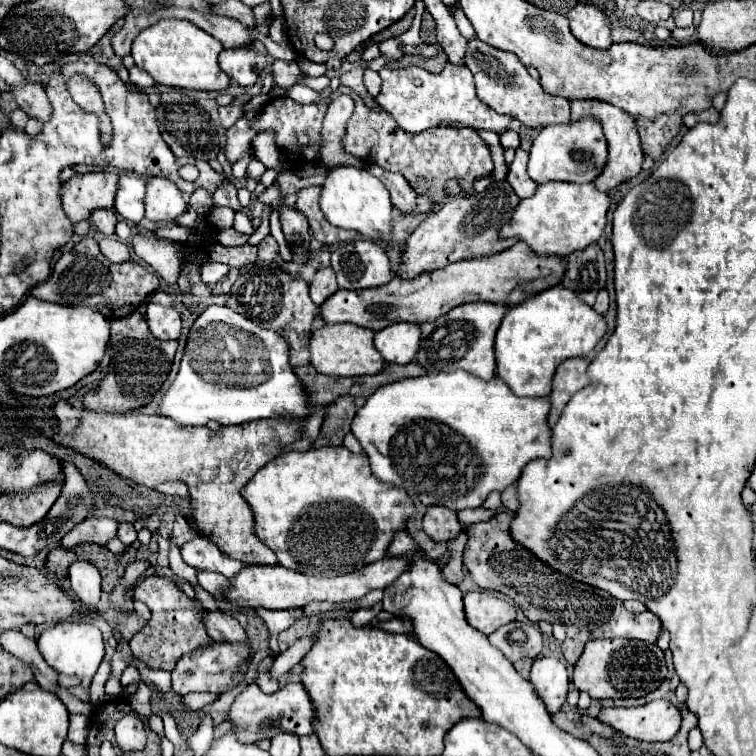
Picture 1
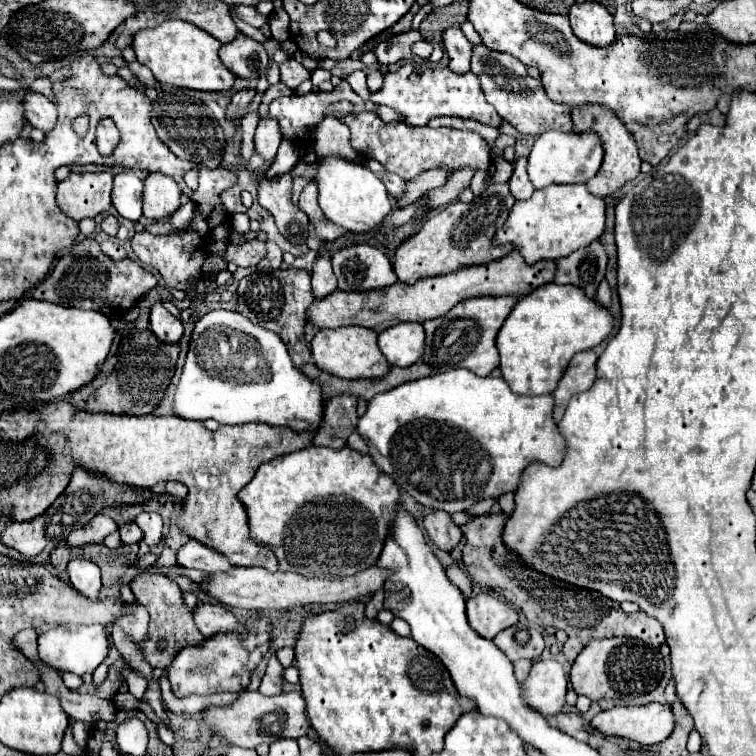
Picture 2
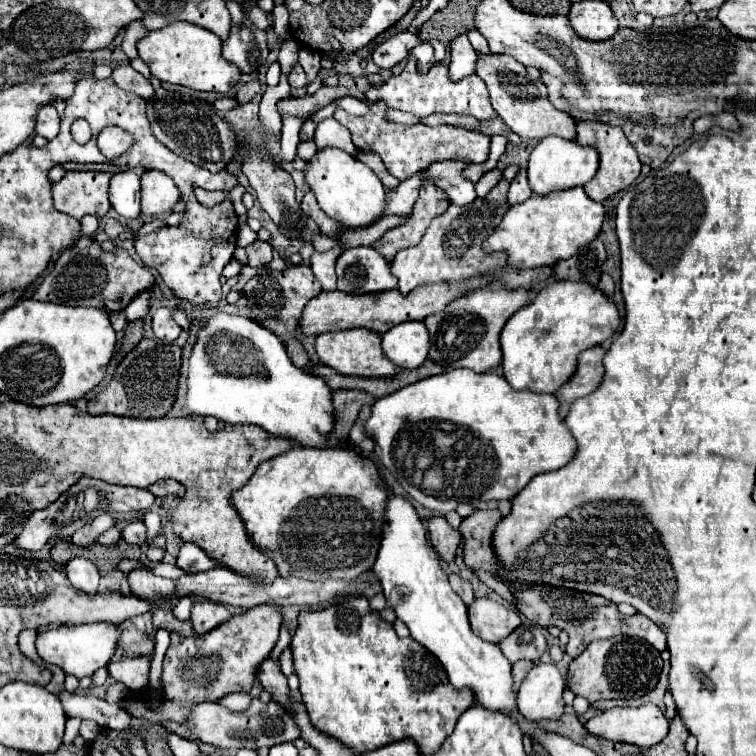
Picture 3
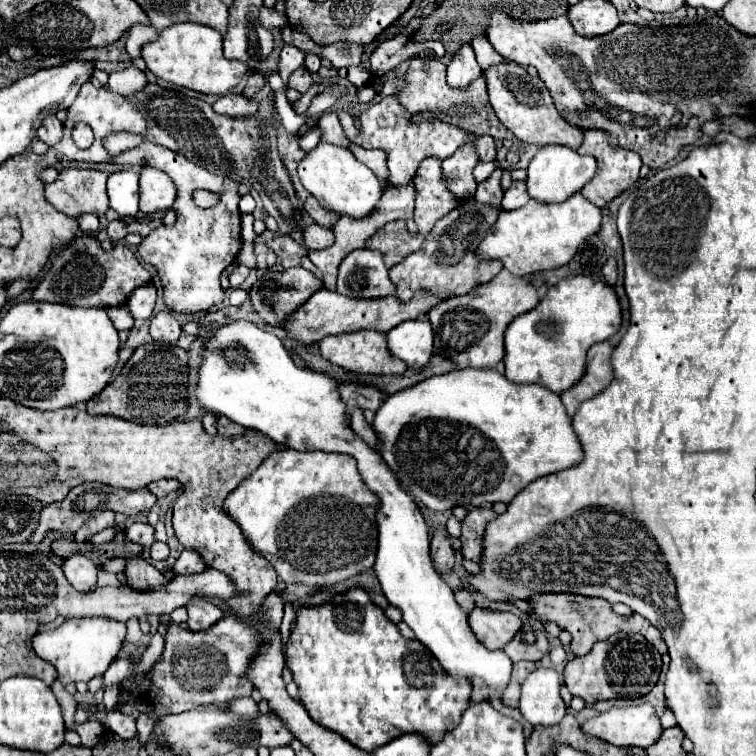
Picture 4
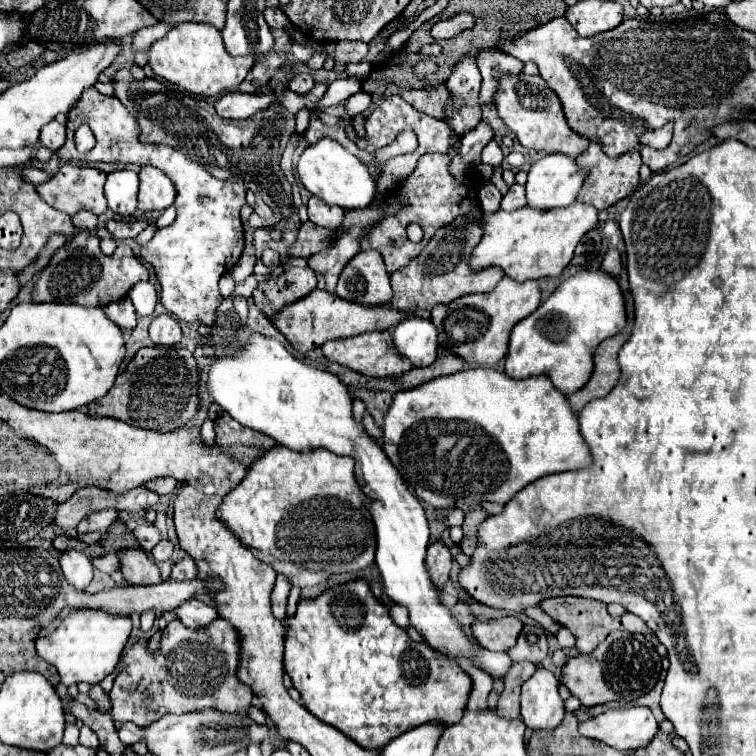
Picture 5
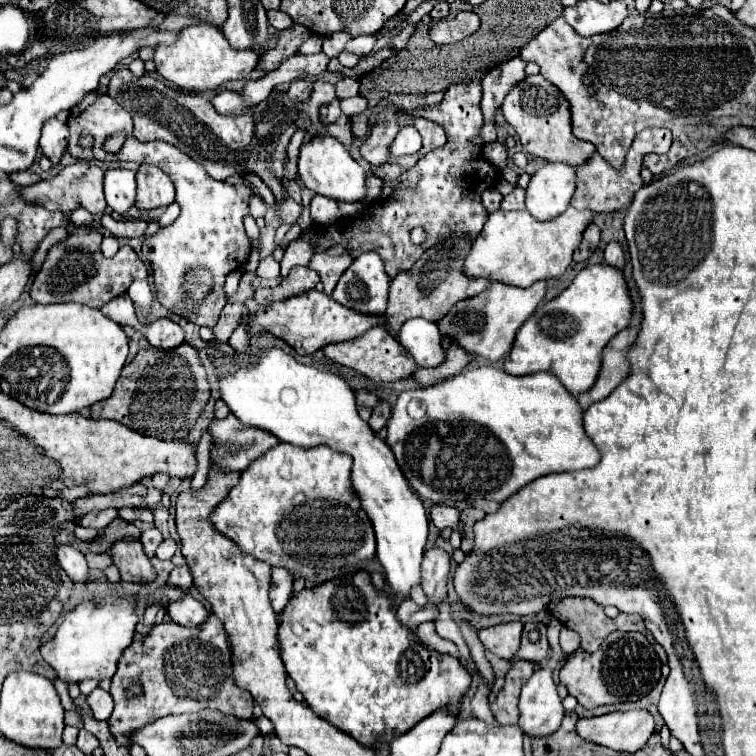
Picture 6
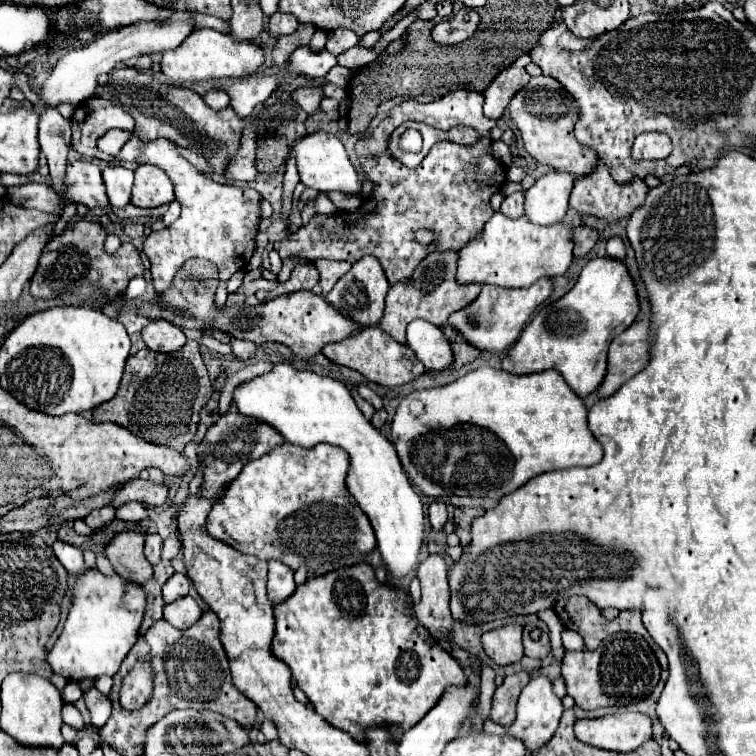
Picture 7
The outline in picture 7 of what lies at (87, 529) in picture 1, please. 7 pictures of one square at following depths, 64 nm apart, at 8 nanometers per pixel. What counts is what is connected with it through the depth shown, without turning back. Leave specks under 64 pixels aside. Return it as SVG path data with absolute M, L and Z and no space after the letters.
M102 506L102 508L98 508L98 510L92 510L92 512L84 518L84 522L86 522L90 528L94 528L94 530L110 524L112 520L114 520L114 510L112 510L110 506Z

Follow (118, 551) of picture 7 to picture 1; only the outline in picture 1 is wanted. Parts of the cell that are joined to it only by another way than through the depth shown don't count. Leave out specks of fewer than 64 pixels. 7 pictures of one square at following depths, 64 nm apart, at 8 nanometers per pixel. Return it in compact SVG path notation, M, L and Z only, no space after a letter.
M152 574L152 576L146 576L140 582L136 582L132 586L132 594L134 594L134 600L144 602L152 612L152 618L148 620L148 624L130 640L132 654L138 660L142 660L148 668L172 670L182 654L192 652L192 650L212 642L204 630L204 624L202 624L204 610L198 606L196 600L190 600L176 586L174 580Z

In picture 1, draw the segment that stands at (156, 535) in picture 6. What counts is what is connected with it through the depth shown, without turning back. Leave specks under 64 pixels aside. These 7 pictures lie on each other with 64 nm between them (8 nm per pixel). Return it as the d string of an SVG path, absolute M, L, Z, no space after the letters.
M130 522L118 524L118 538L120 538L126 546L134 544L134 542L136 542L136 528L134 528L134 524L130 524Z

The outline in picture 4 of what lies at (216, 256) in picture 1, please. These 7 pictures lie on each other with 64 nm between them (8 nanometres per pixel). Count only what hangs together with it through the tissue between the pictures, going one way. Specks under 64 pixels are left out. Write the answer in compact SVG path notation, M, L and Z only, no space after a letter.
M258 244L254 246L254 252L256 252L256 258L258 258L258 268L260 270L268 270L276 264L276 258L274 258L274 252L266 246L266 244Z

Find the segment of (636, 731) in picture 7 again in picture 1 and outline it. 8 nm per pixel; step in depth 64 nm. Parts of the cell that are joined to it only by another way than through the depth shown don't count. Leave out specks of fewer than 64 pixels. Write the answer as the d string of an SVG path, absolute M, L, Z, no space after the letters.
M654 700L632 708L602 708L598 720L642 742L666 742L680 728L680 710L668 700Z

